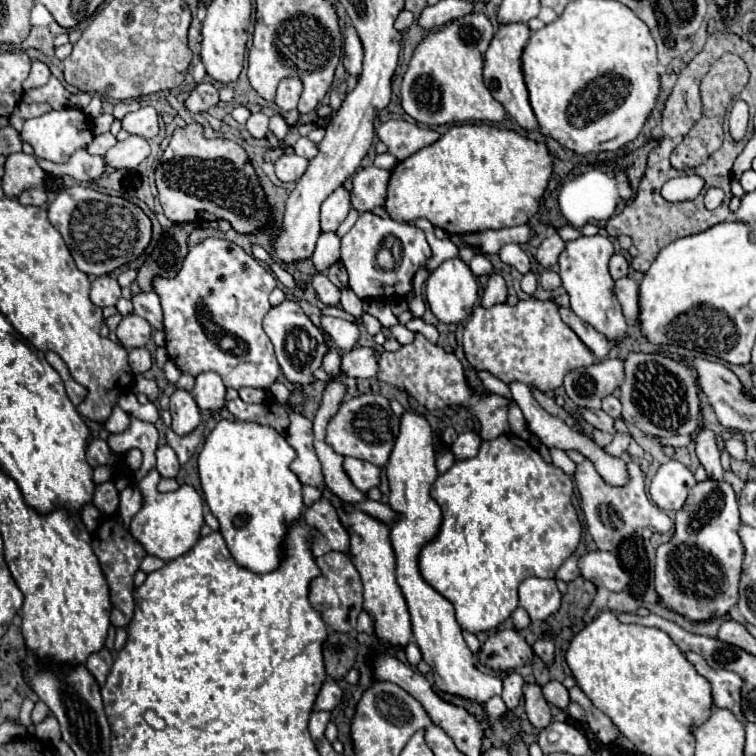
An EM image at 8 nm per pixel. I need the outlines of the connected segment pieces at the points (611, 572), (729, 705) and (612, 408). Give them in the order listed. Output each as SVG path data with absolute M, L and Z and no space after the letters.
M588 551L578 559L580 575L592 581L596 587L608 591L622 591L628 585L628 575L622 571L618 557L610 551Z
M688 651L686 659L696 667L696 671L706 677L712 685L712 697L714 697L714 705L720 709L730 709L738 721L744 721L742 709L740 709L740 687L742 687L742 679L734 673L734 671L718 671L712 669L702 655Z
M610 395L610 397L606 397L606 399L604 399L602 409L604 409L608 415L612 415L614 419L618 419L618 417L621 416L622 405L619 399L616 399L614 395Z

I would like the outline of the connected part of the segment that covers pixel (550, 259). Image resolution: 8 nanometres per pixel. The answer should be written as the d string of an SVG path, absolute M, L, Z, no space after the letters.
M554 233L552 237L544 239L544 243L538 247L538 253L536 253L536 259L542 267L554 267L558 263L558 255L562 253L562 247L566 243L560 239L558 233Z

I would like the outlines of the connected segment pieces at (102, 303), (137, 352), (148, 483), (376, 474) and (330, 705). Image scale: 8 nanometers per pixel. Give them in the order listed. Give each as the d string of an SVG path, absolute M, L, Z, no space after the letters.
M104 275L104 277L96 277L92 281L92 291L90 291L90 299L94 305L98 307L108 307L108 305L116 305L116 301L120 299L120 285L114 277Z
M144 347L142 349L130 349L128 351L128 363L130 363L134 373L146 373L152 365L152 357Z
M150 469L138 483L138 489L144 497L144 505L142 509L134 515L132 523L130 523L130 533L136 537L136 541L140 541L144 545L144 549L150 555L156 555L164 561L172 561L180 555L184 555L186 551L190 551L196 541L200 539L200 529L204 525L204 517L202 517L202 497L198 495L198 491L192 485L180 485L180 489L172 491L172 493L160 493L158 487L160 481L160 473L156 469Z
M346 457L342 467L346 475L350 477L350 481L354 483L354 487L358 487L362 493L368 493L368 489L380 485L380 469L372 463L366 463L354 457Z
M328 679L316 697L314 709L316 711L332 711L336 705L340 705L340 701L342 701L342 689L332 679Z

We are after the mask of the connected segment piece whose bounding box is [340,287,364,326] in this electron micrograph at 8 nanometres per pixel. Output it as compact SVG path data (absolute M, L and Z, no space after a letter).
M347 287L341 290L340 303L343 310L351 314L356 319L356 323L358 325L363 326L363 301L358 299L358 297L350 288Z

